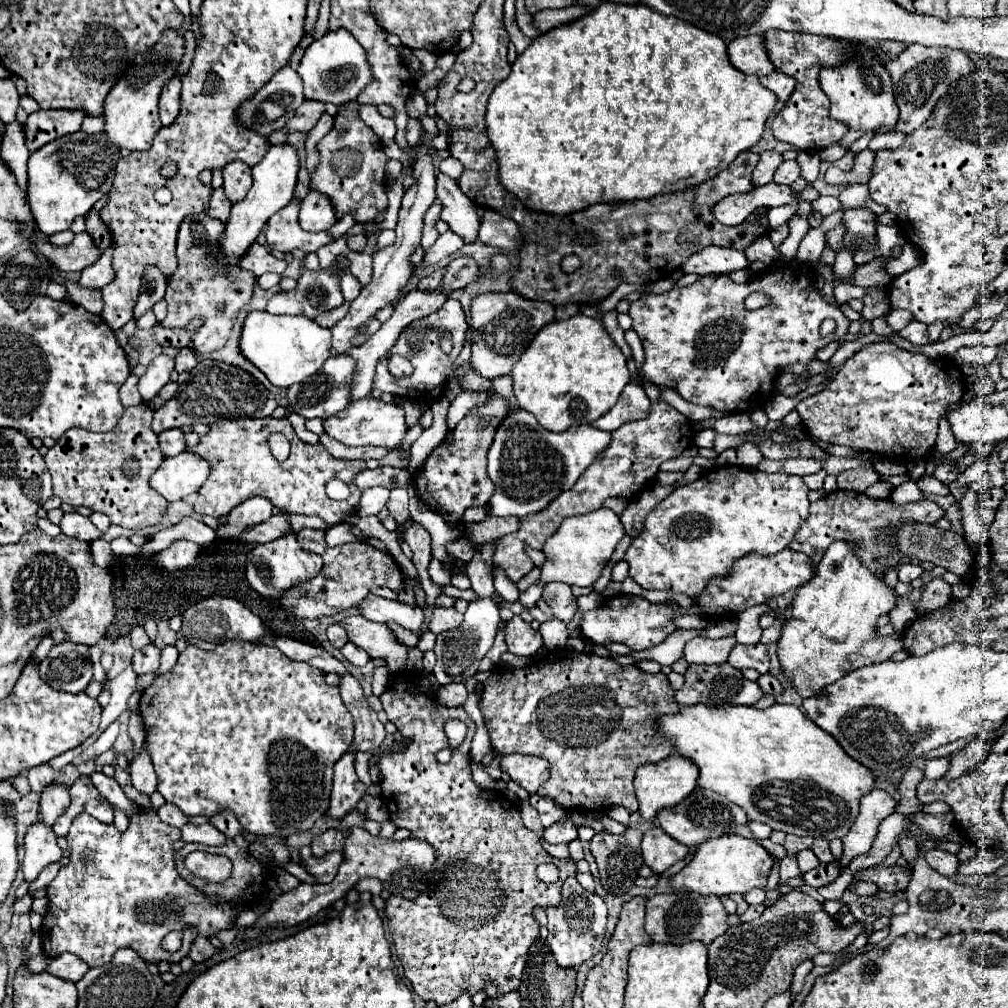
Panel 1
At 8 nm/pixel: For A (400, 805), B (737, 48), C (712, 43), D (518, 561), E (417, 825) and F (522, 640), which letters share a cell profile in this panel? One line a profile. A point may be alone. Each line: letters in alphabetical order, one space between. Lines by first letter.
A E
B
C
D
F

